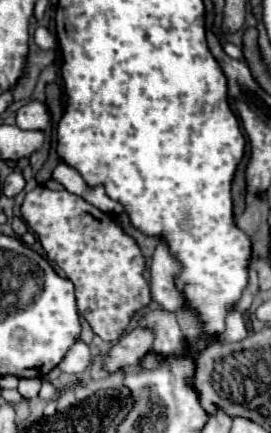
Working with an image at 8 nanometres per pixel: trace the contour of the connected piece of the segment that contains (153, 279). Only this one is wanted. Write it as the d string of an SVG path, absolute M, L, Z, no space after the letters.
M158 243L150 263L150 295L166 311L176 311L184 303L174 287L174 275L178 275L178 261L170 255L166 243Z

